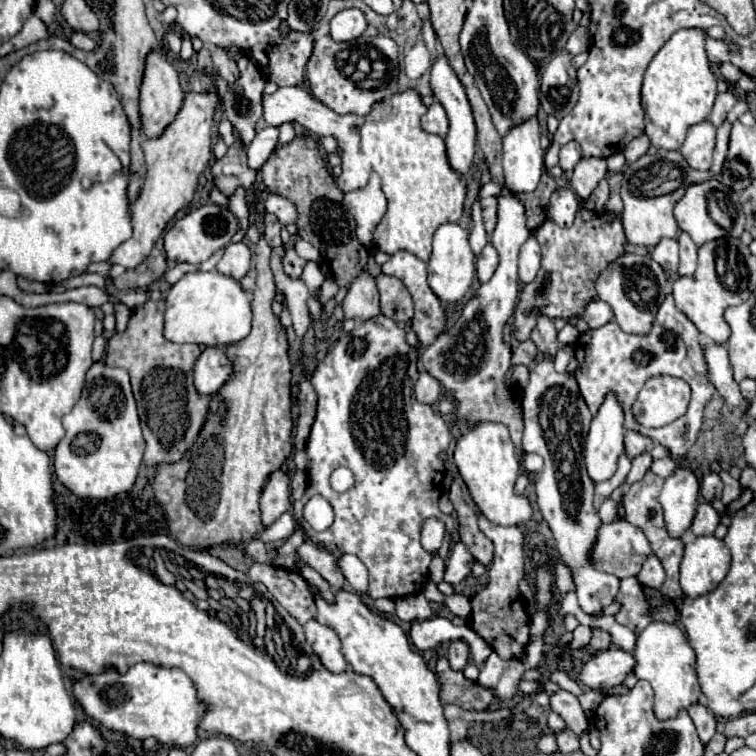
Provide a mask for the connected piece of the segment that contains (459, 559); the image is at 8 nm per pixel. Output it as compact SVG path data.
M459 541L451 553L451 557L445 561L445 581L451 585L459 585L471 575L471 565L473 565L473 555L467 551L467 547Z

